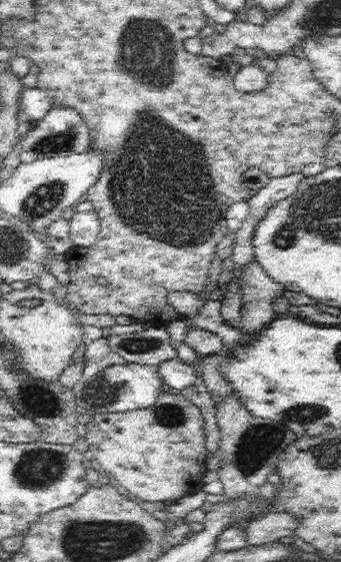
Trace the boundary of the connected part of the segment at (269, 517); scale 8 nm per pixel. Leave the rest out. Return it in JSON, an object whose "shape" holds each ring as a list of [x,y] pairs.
{"shape":[[[265,511],[252,519],[245,528],[247,545],[262,545],[295,533],[296,520],[285,511]]]}

